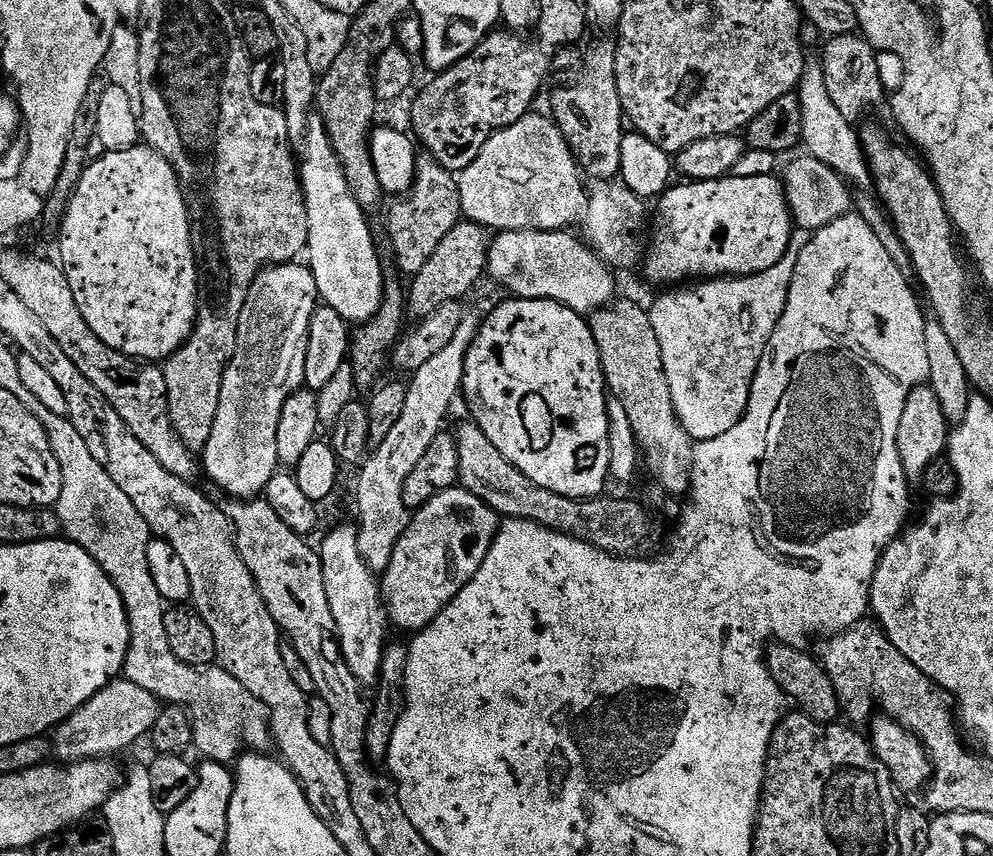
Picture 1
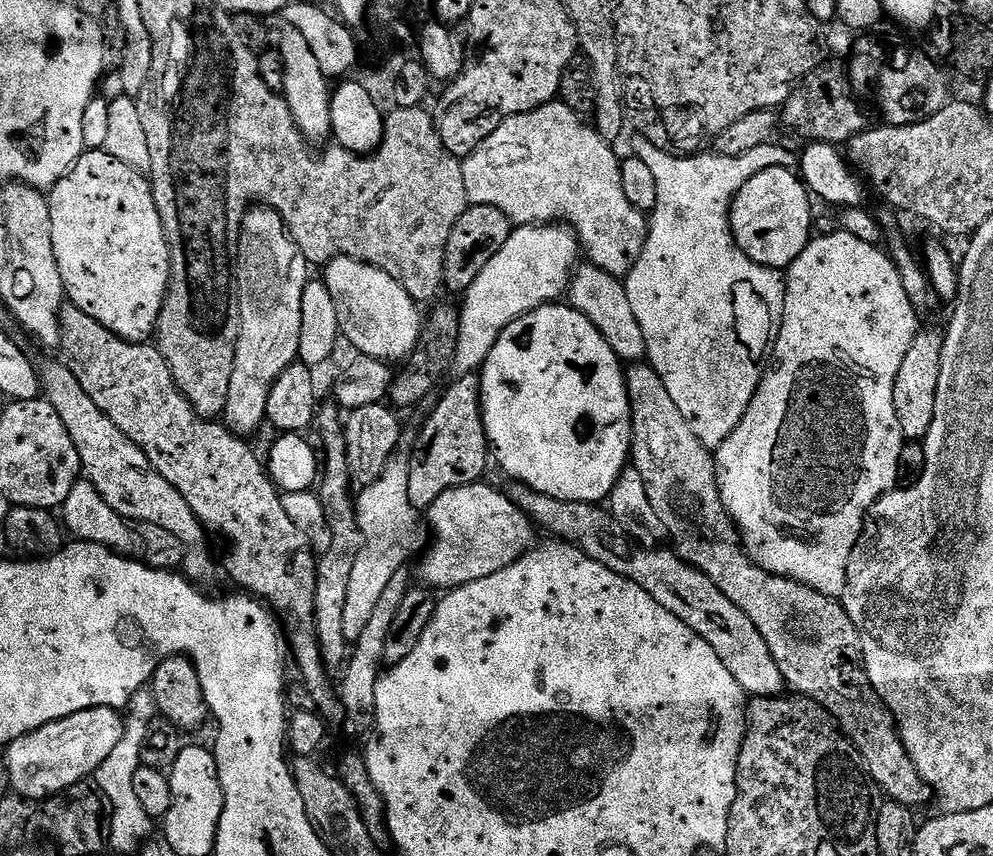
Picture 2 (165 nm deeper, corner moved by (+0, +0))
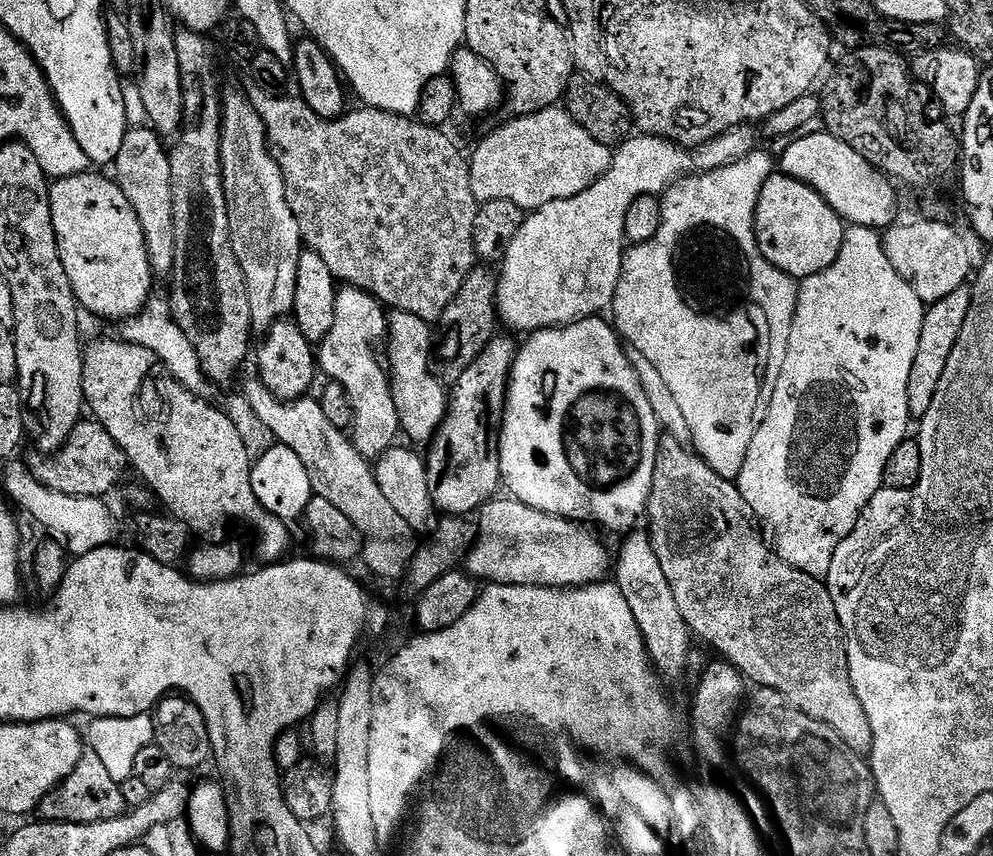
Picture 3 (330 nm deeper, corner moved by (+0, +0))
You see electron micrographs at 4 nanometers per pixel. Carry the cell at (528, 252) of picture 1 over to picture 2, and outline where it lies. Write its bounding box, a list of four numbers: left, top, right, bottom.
[570,267,648,361]

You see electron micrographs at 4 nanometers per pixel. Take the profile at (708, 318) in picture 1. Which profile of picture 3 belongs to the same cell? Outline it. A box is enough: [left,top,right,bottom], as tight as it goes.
[610,150,798,481]

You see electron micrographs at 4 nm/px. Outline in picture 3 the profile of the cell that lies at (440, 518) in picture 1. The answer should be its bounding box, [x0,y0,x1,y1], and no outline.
[466,498,610,584]

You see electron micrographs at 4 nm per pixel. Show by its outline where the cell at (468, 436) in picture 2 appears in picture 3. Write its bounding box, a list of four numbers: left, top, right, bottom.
[427,336,518,517]

